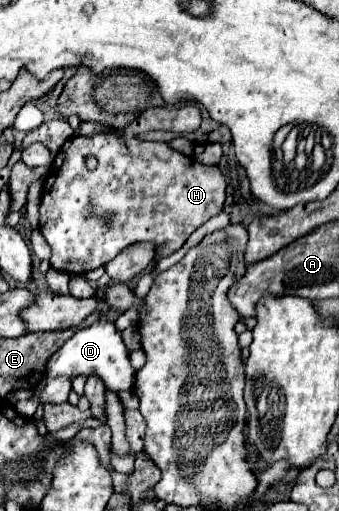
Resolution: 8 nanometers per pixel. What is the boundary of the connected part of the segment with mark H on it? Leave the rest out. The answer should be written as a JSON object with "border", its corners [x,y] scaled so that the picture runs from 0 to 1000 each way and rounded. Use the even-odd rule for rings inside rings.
{"border":[[[566,205],[454,209],[425,217],[366,256],[330,256],[319,264],[271,268],[224,264],[183,284],[147,327],[147,339],[130,358],[136,366],[118,389],[118,456],[136,464],[153,487],[147,515],[159,526],[206,538],[248,538],[283,523],[313,519],[366,483],[407,472],[454,476],[454,511],[466,511],[519,495],[572,448],[602,440],[631,421],[655,417],[667,389],[667,350],[655,346],[643,327],[596,323],[578,311],[501,292],[490,280],[425,276],[407,268],[425,256],[501,256],[501,245],[531,245],[531,256],[578,256],[590,249],[590,213]],[[254,303],[277,303],[289,311],[283,335],[254,331]]]}

